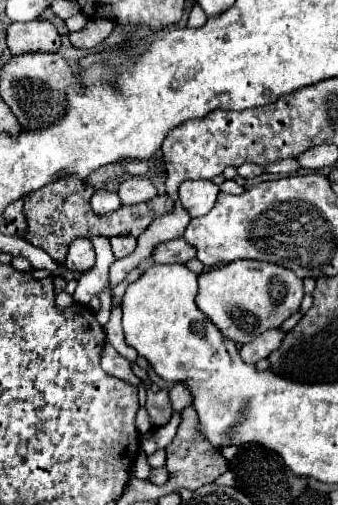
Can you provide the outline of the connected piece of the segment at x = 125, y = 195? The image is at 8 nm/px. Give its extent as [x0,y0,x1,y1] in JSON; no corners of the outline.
[119,178,157,204]

